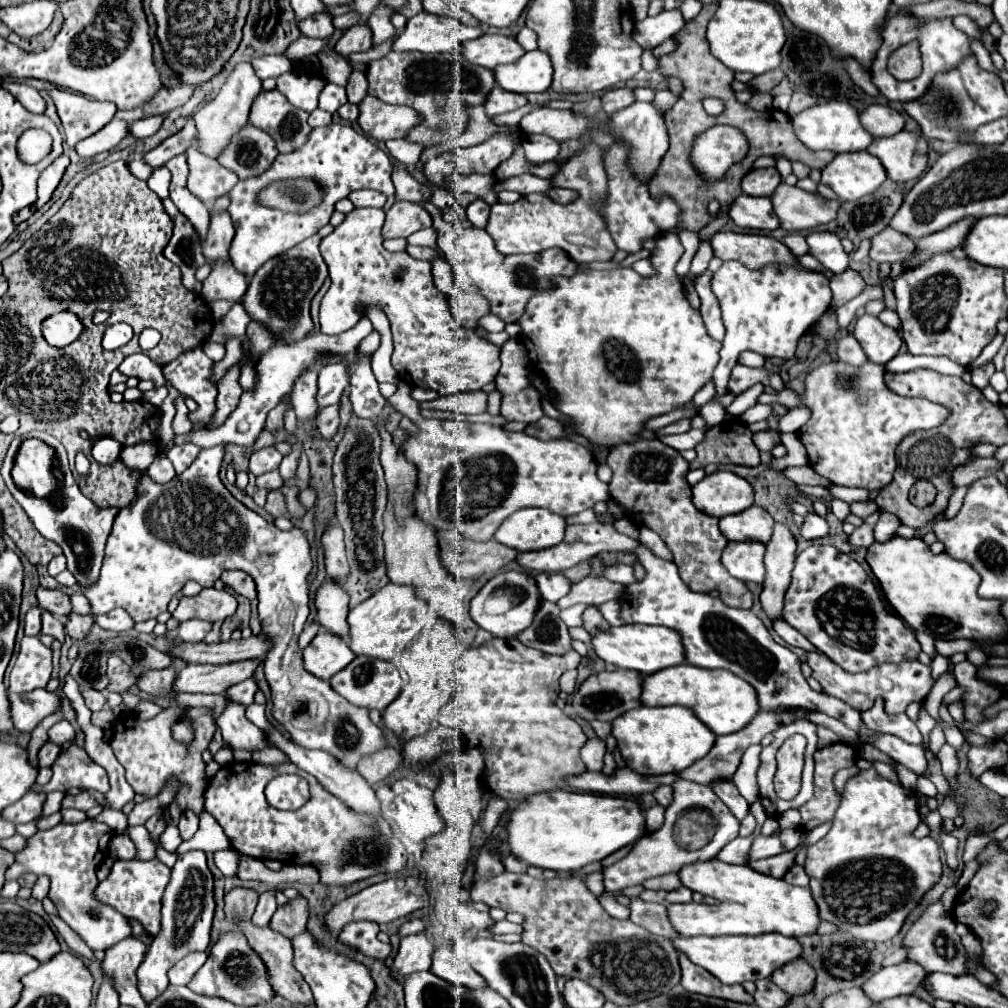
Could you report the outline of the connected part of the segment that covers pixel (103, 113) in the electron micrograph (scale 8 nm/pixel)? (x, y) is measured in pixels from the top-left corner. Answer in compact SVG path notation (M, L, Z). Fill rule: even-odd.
M52 88L48 94L58 110L70 146L76 146L76 142L96 134L112 120L116 112L116 106L110 102L92 100L62 88Z

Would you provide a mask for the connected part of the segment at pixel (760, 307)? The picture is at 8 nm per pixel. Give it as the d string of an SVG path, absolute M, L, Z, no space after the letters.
M724 262L712 278L712 290L720 298L726 338L720 350L720 362L714 368L714 400L728 394L730 372L738 354L754 350L758 354L790 360L796 352L800 336L830 308L832 292L828 278L798 266L766 266L764 270L748 270L740 262Z

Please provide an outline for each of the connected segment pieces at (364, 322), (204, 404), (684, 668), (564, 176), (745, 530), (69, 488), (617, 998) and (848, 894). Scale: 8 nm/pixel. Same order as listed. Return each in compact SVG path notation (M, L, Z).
M362 316L360 322L350 328L344 334L338 336L326 336L326 334L314 334L308 340L298 340L298 342L284 342L280 346L270 348L268 352L264 352L260 356L260 366L256 366L256 370L260 370L260 386L256 390L252 390L252 394L242 394L238 408L232 412L232 418L228 418L228 422L224 422L224 426L208 432L208 430L200 430L200 432L192 432L192 434L184 434L184 436L176 436L176 444L186 442L196 442L202 448L210 448L210 446L218 446L218 444L238 444L238 446L254 446L256 438L260 436L260 432L264 430L264 422L268 412L280 402L280 396L284 396L286 392L292 390L292 382L296 382L296 378L300 376L300 370L306 370L308 366L312 366L314 356L318 352L326 352L328 348L332 352L348 352L348 350L356 350L360 340L364 336L368 336L372 332L372 322Z
M201 345L182 354L185 355L164 366L164 376L178 392L190 394L190 398L198 402L198 410L190 412L190 420L200 420L206 426L208 418L212 418L212 410L216 410L218 390L208 380L214 362L204 354Z
M680 664L674 668L664 668L644 678L642 690L644 706L686 706L694 710L694 714L708 724L712 732L718 736L732 734L742 730L760 710L756 690L730 670L708 670L692 664Z
M588 142L578 154L574 154L566 162L562 162L558 170L560 170L560 174L558 174L560 184L558 186L576 190L578 198L564 206L564 204L554 202L544 192L534 192L534 194L522 196L514 204L492 204L492 212L490 212L490 220L488 220L486 230L494 238L496 250L500 254L526 254L526 252L542 252L546 248L562 248L578 264L610 262L616 254L616 244L612 242L612 236L608 234L608 230L604 230L604 222L600 222L600 202L604 200L604 194L606 194L606 174L604 174L604 166L602 166L602 148L594 142Z
M750 506L740 514L720 518L720 532L734 542L756 540L766 544L772 536L772 526L774 526L772 516L760 506Z
M60 444L60 448L58 446L54 448L52 478L54 478L52 492L50 492L52 484L48 484L44 490L18 488L22 492L12 492L12 494L14 494L16 502L24 508L28 518L34 522L36 530L44 538L54 540L64 550L64 556L68 560L68 570L76 576L76 580L90 586L92 582L96 582L96 578L100 574L100 566L102 566L102 558L104 558L104 544L110 534L112 522L118 514L118 508L98 508L92 500L88 500L86 496L80 496L80 490L70 474L66 450L62 444Z
M502 872L494 878L478 878L472 886L472 900L484 902L494 908L502 908L506 912L518 912L524 916L522 922L522 942L536 948L544 954L558 976L564 978L580 978L600 990L606 1000L618 1006L630 1006L632 1002L642 1002L654 998L656 994L664 994L668 988L680 982L680 966L678 954L672 950L672 942L648 934L648 930L640 930L640 926L632 924L630 920L616 920L610 918L604 908L600 906L598 898L586 888L582 876L570 878L552 878L552 880L538 880L530 878L528 874L512 874Z
M874 768L860 770L856 776L848 778L830 832L806 850L804 870L810 876L810 890L818 906L820 920L836 924L838 930L848 932L862 942L886 942L900 932L910 910L942 874L938 842L930 836L920 840L912 836L914 828L920 824L918 808L920 804L914 790L890 782Z

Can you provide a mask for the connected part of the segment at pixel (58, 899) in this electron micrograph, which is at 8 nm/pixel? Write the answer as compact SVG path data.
M90 820L78 824L60 822L58 826L36 832L32 838L28 838L26 848L16 852L14 864L6 870L6 880L16 880L24 872L48 876L48 898L56 904L60 918L74 932L78 932L92 950L106 950L108 946L114 946L116 942L128 938L128 934L132 932L130 922L122 914L116 914L116 910L112 910L110 906L100 906L100 902L92 898L92 890L98 886L96 864L102 862L104 850L108 850L108 842L112 840L112 836L114 830L108 824Z

